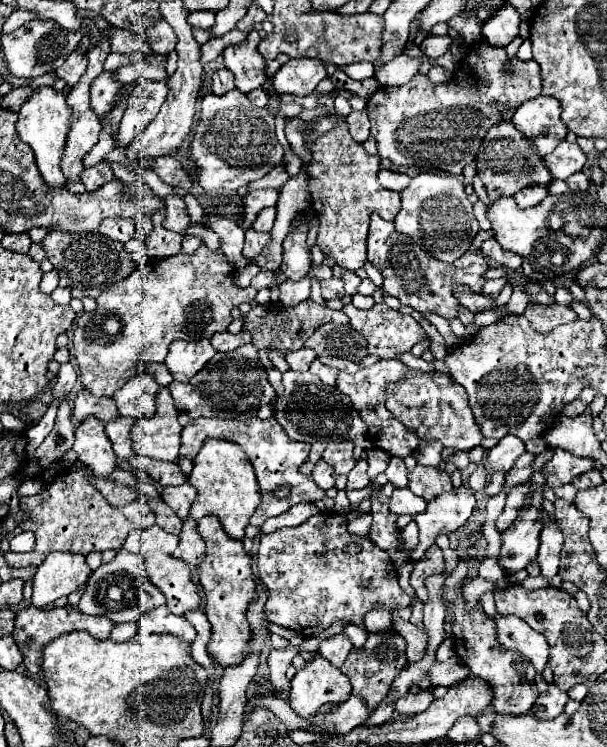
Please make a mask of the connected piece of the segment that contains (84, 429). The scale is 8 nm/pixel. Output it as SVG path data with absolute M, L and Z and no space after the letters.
M94 417L76 429L74 451L96 477L110 477L118 467L118 457L104 433L104 425L100 421L94 421Z

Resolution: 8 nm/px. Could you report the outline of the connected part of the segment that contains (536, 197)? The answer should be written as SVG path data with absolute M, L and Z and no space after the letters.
M528 185L526 189L520 189L520 191L514 195L514 199L518 201L518 207L526 209L526 207L538 205L546 195L548 195L546 185Z

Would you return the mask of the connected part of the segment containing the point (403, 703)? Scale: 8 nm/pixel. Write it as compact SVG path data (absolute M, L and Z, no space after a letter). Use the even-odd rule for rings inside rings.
M430 691L420 693L408 693L406 697L396 701L396 713L402 717L412 717L416 713L422 713L428 709L428 705L434 701L434 695Z

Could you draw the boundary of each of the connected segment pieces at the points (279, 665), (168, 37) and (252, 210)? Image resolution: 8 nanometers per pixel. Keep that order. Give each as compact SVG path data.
M288 645L282 649L270 649L268 656L269 678L272 678L274 685L278 687L277 697L289 703L290 679L288 679L288 668L294 657L298 655L298 649Z
M158 21L150 31L148 31L148 43L150 43L150 49L156 53L156 55L168 55L174 51L174 45L176 45L176 37L174 37L174 31L170 29L170 25L166 25L166 21Z
M256 189L256 191L250 191L242 199L240 227L242 229L248 229L256 221L258 211L262 211L266 207L274 207L276 201L278 201L278 191L276 189Z

